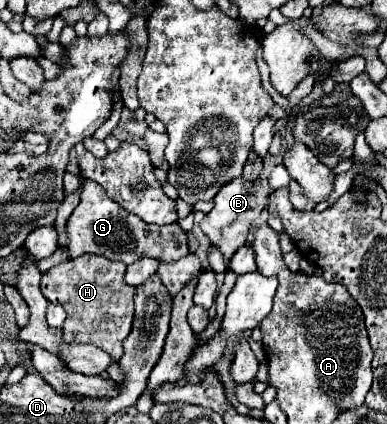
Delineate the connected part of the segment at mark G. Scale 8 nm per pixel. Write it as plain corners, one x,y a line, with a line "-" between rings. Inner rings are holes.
84,181
80,205
72,211
70,219
66,221
66,235
68,235
70,259
80,257
84,253
94,253
94,255
102,255
112,261
124,261
126,265
130,265
140,257
174,261
188,255
188,237
178,223
164,225
164,227
148,225
142,219
136,219
136,215
126,213
94,181

